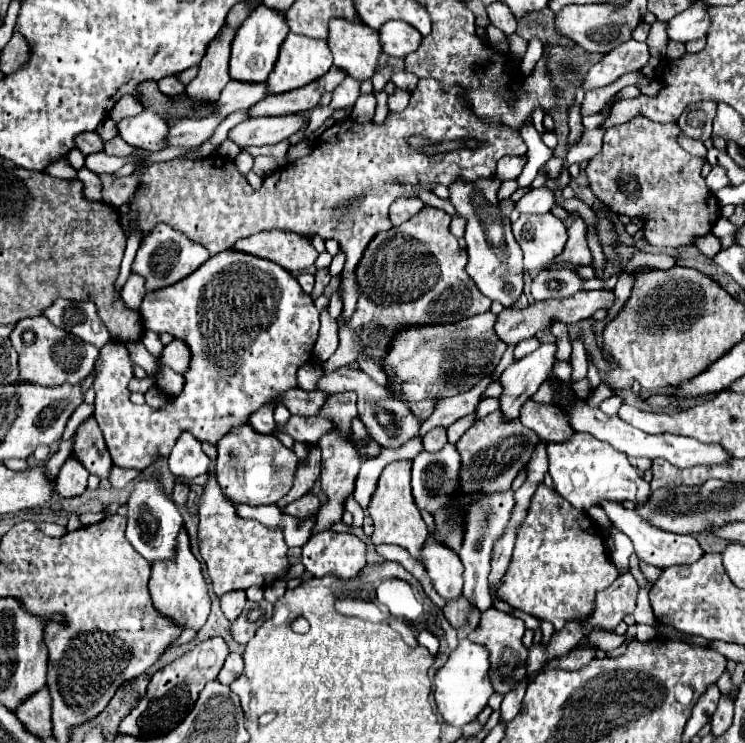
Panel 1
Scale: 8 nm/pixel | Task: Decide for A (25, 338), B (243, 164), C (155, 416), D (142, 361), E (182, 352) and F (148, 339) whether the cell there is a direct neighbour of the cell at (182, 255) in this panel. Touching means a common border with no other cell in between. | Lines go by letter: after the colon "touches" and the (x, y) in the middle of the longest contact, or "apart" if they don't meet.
A: apart
B: apart
C: touches (181, 279)
D: apart
E: apart
F: apart

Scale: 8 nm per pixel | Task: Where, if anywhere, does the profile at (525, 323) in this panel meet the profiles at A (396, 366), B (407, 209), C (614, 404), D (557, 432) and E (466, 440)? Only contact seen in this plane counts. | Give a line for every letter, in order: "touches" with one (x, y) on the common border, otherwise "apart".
A: touches (496, 333)
B: apart
C: apart
D: apart
E: apart

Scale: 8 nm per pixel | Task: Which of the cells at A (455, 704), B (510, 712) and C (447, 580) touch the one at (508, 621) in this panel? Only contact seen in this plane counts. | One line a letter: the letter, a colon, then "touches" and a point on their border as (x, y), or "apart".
A: touches (488, 660)
B: touches (515, 685)
C: apart

